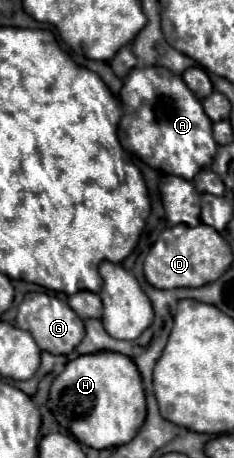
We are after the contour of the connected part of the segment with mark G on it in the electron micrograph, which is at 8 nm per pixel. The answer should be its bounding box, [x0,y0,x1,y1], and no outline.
[17,292,85,356]

